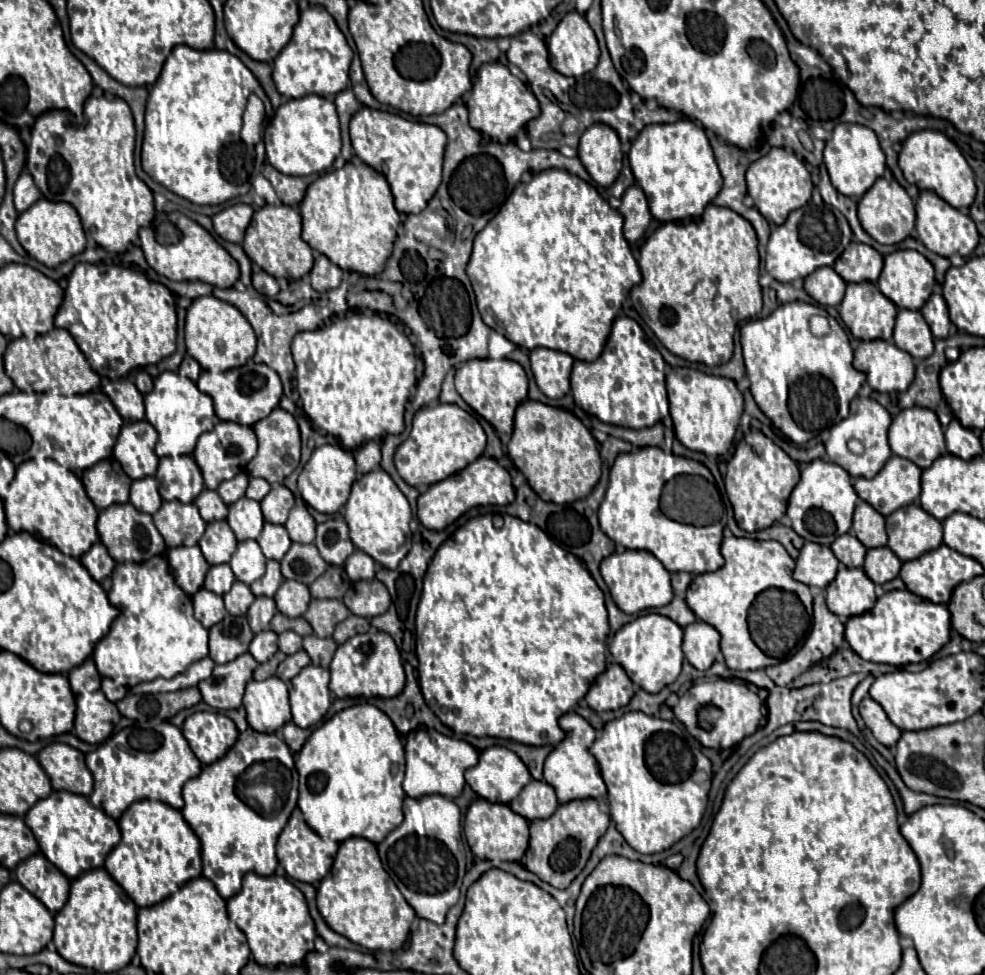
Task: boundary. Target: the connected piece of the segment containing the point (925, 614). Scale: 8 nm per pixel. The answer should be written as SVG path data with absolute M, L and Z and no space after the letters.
M889 591L881 595L873 611L851 617L845 625L845 639L851 649L865 661L907 665L931 659L951 639L951 613L945 605L931 603L911 591Z

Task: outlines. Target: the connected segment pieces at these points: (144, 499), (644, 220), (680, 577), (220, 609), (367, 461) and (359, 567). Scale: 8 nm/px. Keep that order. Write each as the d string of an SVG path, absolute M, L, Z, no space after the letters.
M153 477L133 481L133 485L131 485L131 499L129 501L135 505L137 511L153 515L163 503L163 499L159 495L159 483Z
M631 185L625 195L623 195L623 205L619 207L619 213L625 219L623 225L623 235L629 243L635 243L647 229L649 221L651 221L651 213L649 213L649 205L647 205L647 197L643 195L643 189L639 185Z
M673 573L671 575L671 585L673 585L673 591L677 597L685 597L685 591L691 583L691 575L689 573Z
M201 589L199 593L193 595L193 609L197 621L205 627L211 629L213 625L221 623L225 617L225 607L223 607L223 597L221 595L211 595L211 591Z
M377 441L365 443L363 447L359 447L359 451L353 451L353 457L357 461L357 473L365 475L365 473L379 467L379 463L381 463L381 445Z
M357 549L357 551L347 559L345 571L347 571L347 575L349 575L351 581L361 581L361 579L373 581L373 579L375 579L375 561L373 561L369 555L365 555L363 551Z

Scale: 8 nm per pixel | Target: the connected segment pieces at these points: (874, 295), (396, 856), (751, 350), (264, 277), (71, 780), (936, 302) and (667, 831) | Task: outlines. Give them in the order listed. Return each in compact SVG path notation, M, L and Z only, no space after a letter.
M849 283L839 305L839 315L853 337L861 341L893 341L897 307L875 283Z
M425 795L423 799L405 797L403 823L393 829L379 845L383 869L395 881L417 917L443 923L447 911L457 903L465 875L465 845L461 837L461 811L443 795Z
M793 301L777 307L765 319L747 321L741 327L741 345L747 367L747 377L751 381L751 395L759 409L775 423L775 427L785 433L793 443L807 443L817 437L821 431L837 425L841 419L849 415L849 403L857 395L859 387L865 381L865 375L853 367L853 349L849 345L849 337L843 327L829 317L831 333L823 337L815 337L809 331L811 315L827 315L823 307L809 305L803 301Z
M255 271L253 273L253 287L261 295L267 295L267 297L275 297L279 293L279 283L271 275L267 275L265 271Z
M51 743L37 755L39 765L51 779L55 791L69 791L75 795L89 797L93 791L93 775L85 765L81 751L65 745Z
M931 295L929 301L923 305L921 315L927 319L927 325L931 327L931 333L935 339L947 339L951 329L951 319L947 311L947 303L941 295Z
M629 711L603 727L601 735L591 747L591 753L601 767L601 775L607 785L611 817L617 825L617 831L635 851L645 855L665 851L699 827L707 807L707 793L711 789L713 773L711 761L701 753L701 745L683 727L641 711Z

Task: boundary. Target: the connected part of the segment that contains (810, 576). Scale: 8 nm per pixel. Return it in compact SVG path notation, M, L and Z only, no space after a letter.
M805 543L795 567L795 579L809 585L825 589L837 575L839 561L827 545Z

